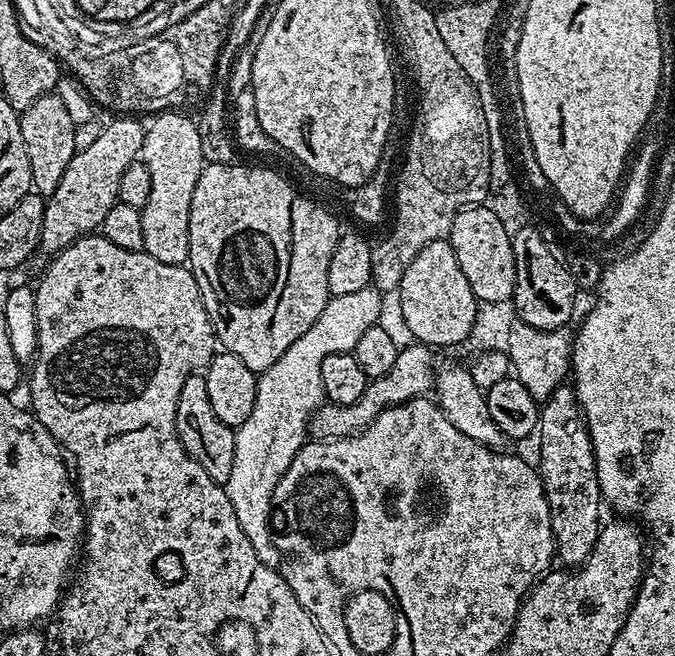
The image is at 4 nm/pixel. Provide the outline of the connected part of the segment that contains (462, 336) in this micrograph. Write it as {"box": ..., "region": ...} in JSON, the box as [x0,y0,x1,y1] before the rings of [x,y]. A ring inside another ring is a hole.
{"box":[398,239,478,350],"region":[[[447,239],[435,240],[418,250],[414,262],[410,262],[410,266],[406,266],[406,274],[402,274],[398,291],[402,298],[402,315],[410,325],[413,341],[436,350],[448,348],[451,344],[463,345],[474,324],[478,301]]]}

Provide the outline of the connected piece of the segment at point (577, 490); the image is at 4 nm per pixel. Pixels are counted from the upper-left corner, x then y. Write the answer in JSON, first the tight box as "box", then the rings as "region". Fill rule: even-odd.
{"box":[540,386,602,566],"region":[[[561,386],[540,404],[540,481],[550,506],[550,526],[556,543],[556,556],[564,566],[579,566],[594,550],[602,527],[602,497],[598,486],[594,446],[590,442],[584,411],[576,397],[575,387]]]}

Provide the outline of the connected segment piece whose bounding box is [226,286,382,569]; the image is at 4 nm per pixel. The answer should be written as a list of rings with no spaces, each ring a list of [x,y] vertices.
[[[371,286],[351,292],[338,294],[326,302],[322,314],[318,314],[318,322],[274,362],[267,370],[259,373],[254,384],[252,409],[250,418],[235,429],[236,445],[234,446],[234,467],[230,470],[230,478],[226,491],[230,498],[230,506],[234,506],[234,515],[238,518],[238,526],[242,526],[242,534],[250,538],[250,546],[254,546],[254,554],[266,562],[266,566],[280,568],[280,551],[272,541],[272,495],[290,462],[294,462],[294,454],[306,442],[308,421],[313,412],[325,403],[322,390],[322,358],[335,352],[352,352],[358,346],[358,338],[370,330],[370,326],[378,324],[378,314],[382,310],[382,293]]]

